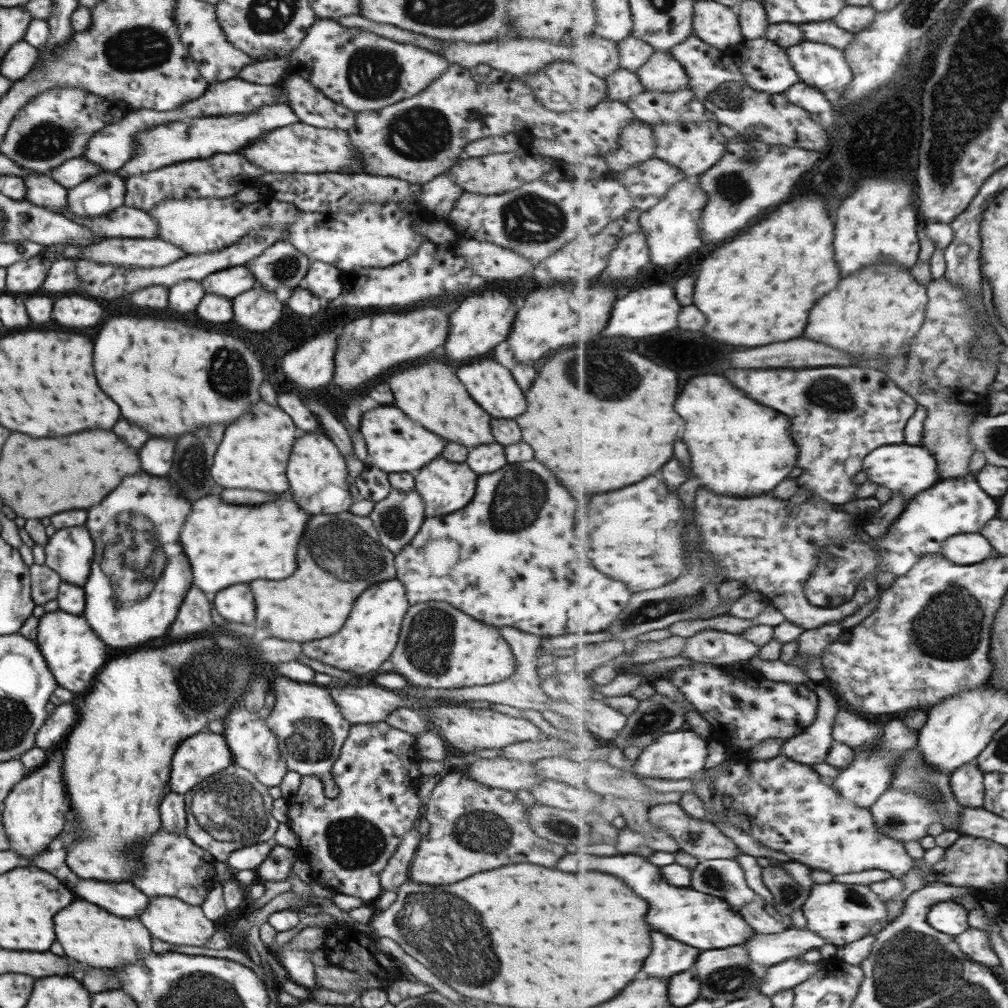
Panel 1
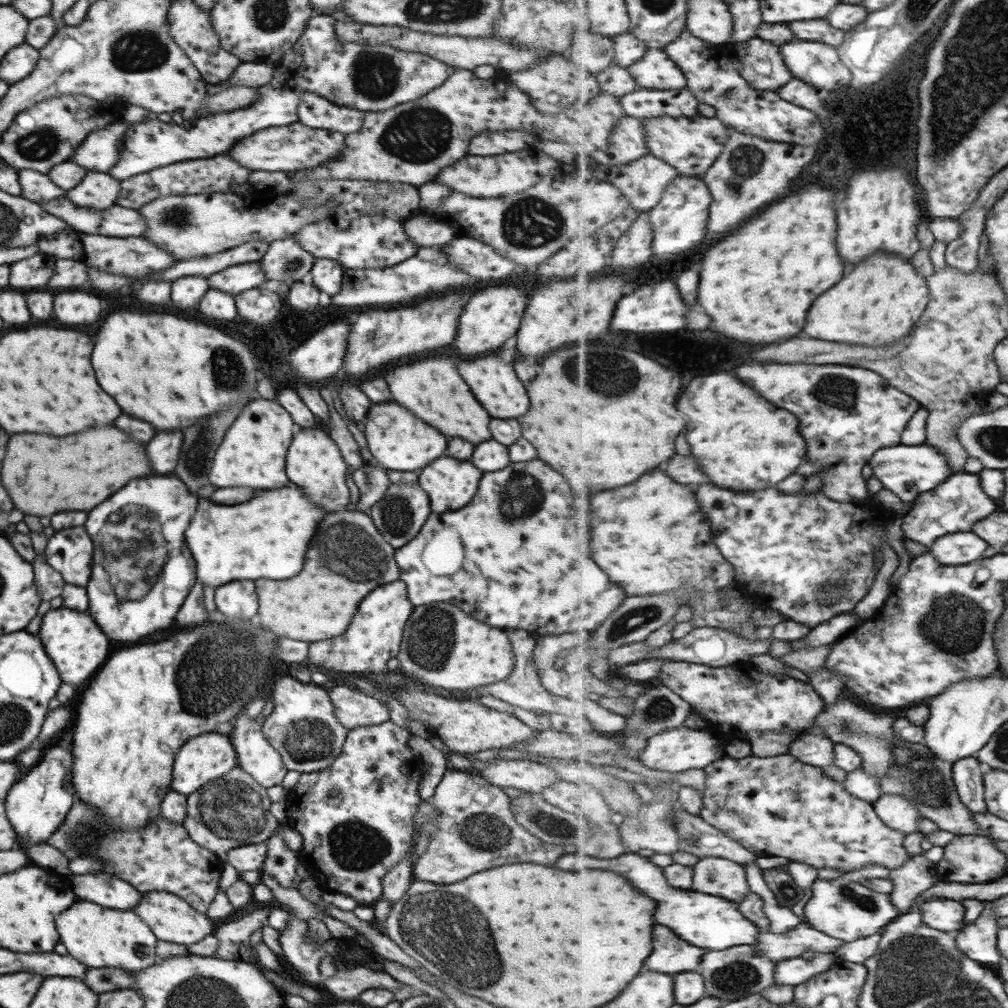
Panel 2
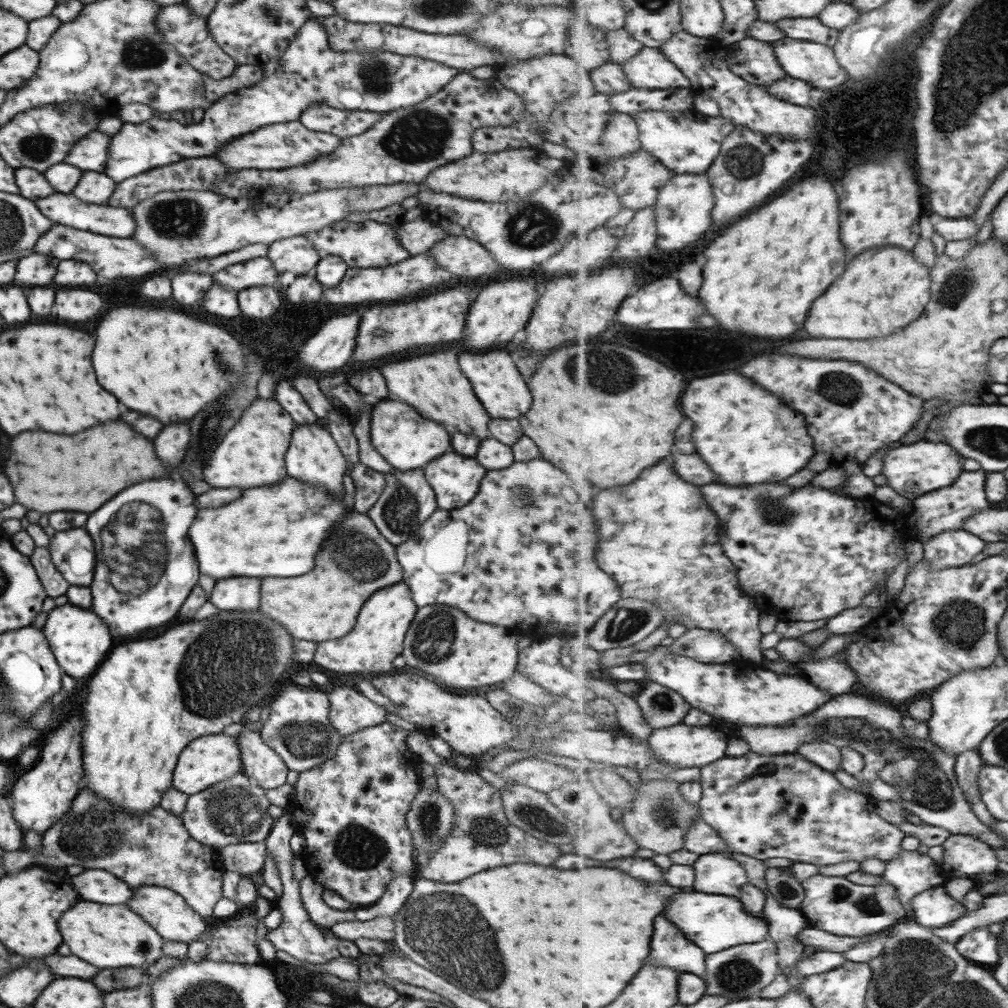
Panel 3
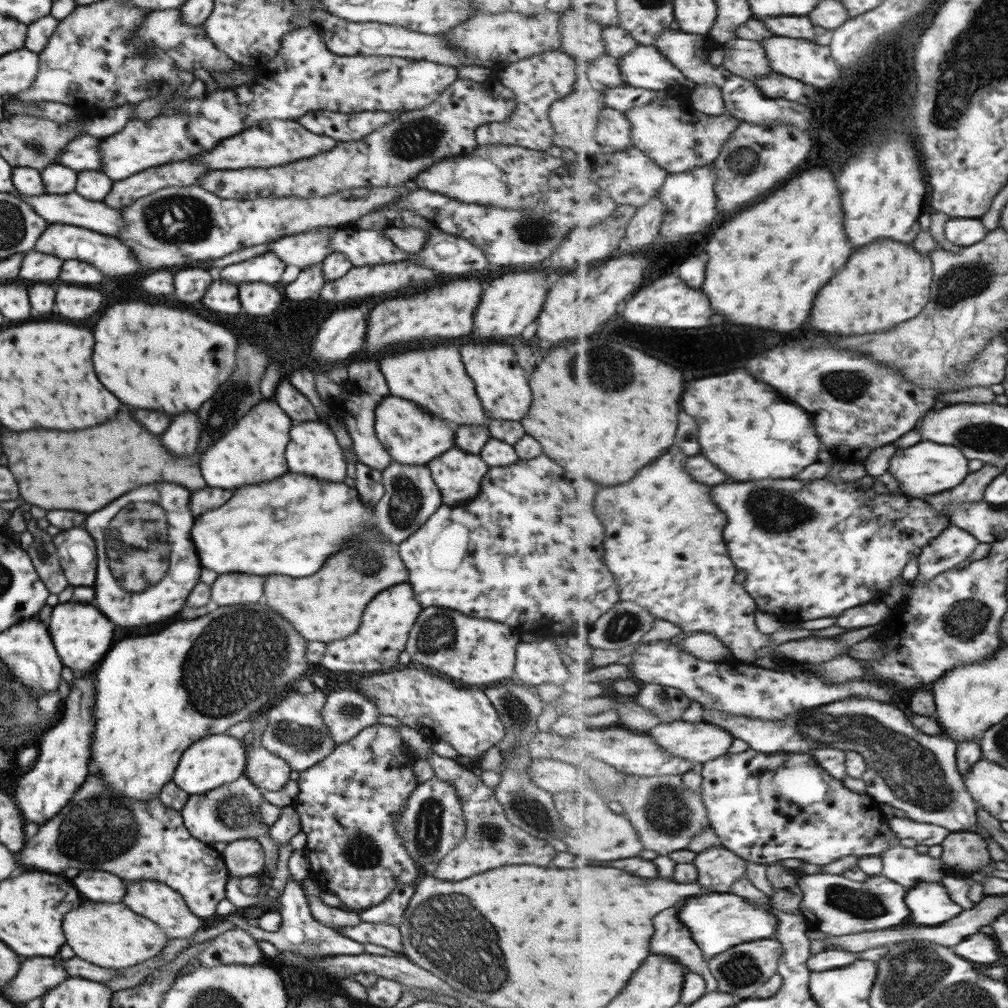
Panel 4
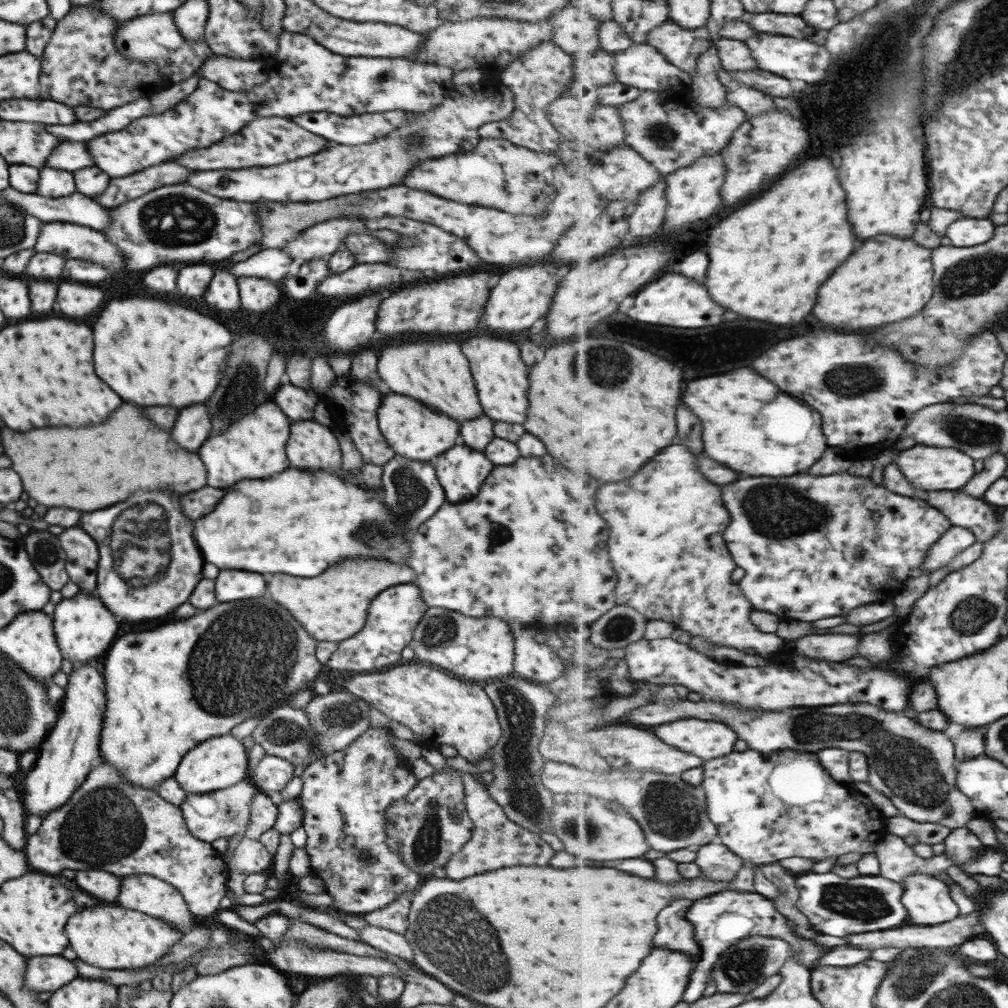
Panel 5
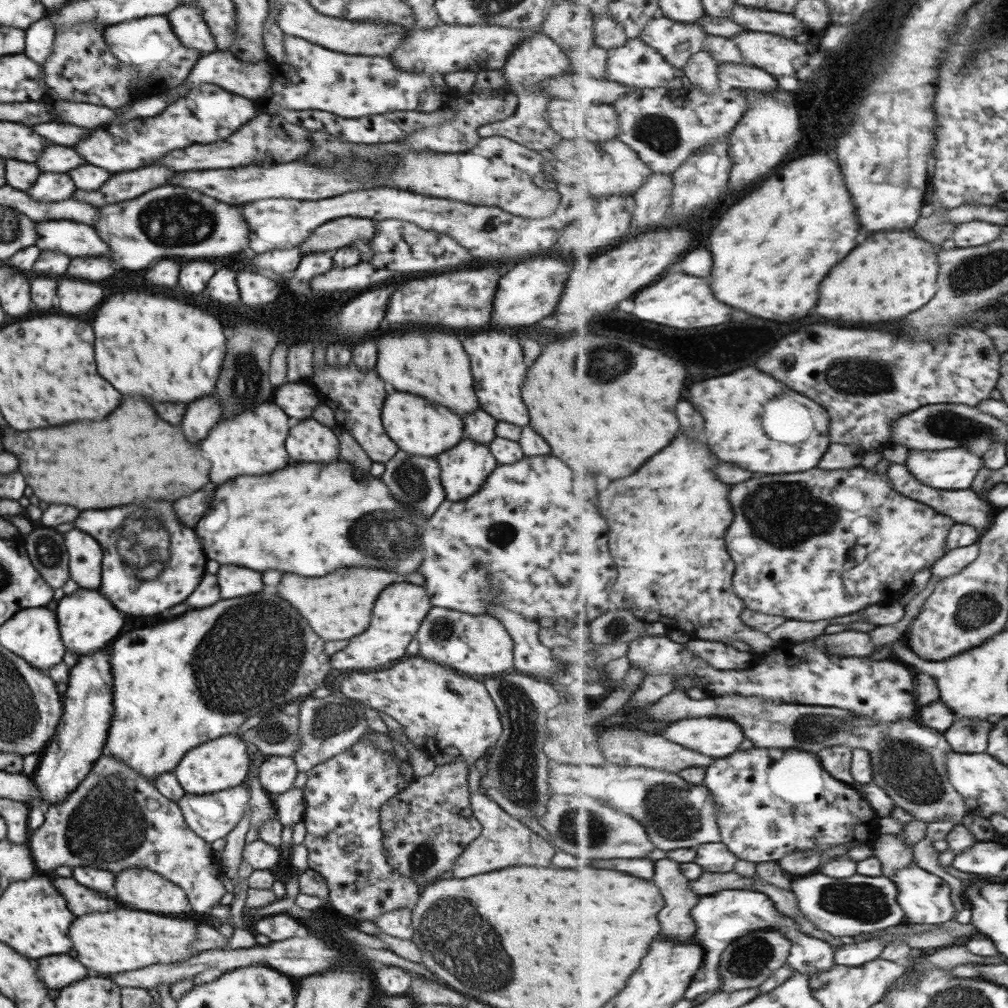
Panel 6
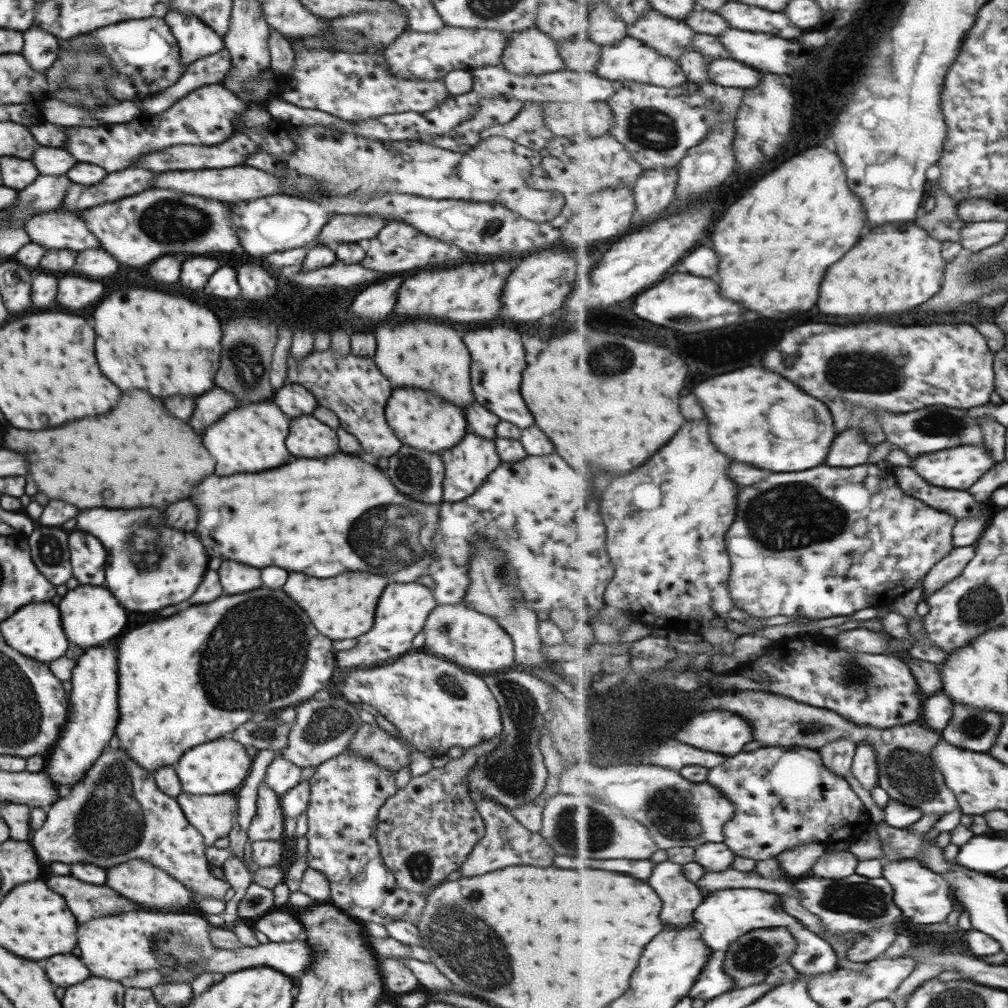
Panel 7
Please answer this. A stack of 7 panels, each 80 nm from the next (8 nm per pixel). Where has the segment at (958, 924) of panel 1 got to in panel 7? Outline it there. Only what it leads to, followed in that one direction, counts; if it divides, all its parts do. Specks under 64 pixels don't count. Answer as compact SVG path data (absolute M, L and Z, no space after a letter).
M882 859L884 877L895 888L895 904L901 908L903 914L917 924L937 924L945 922L947 916L955 910L955 902L951 898L952 888L945 882L943 875L933 872L917 859L903 859L892 861Z

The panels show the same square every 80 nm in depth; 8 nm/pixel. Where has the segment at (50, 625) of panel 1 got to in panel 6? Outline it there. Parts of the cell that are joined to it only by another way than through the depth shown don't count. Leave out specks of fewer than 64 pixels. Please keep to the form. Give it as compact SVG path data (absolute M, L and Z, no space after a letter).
M79 587L68 595L63 595L61 600L57 601L54 609L57 619L57 628L59 629L61 642L65 650L83 655L93 654L99 650L108 650L110 644L117 639L117 630L123 626L123 614L119 614L105 596L101 596L97 590L87 590Z

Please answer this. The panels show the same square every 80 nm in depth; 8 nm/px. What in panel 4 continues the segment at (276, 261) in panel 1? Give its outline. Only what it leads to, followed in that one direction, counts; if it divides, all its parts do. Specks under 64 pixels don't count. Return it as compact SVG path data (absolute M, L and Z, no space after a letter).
M323 227L294 235L283 236L269 243L268 250L285 264L303 270L315 263L321 263L330 253L328 240L336 227Z

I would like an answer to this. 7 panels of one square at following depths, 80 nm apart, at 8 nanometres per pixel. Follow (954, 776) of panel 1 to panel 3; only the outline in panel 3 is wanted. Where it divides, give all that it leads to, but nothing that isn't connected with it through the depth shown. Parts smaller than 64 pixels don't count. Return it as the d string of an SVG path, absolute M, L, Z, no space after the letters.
M978 750L967 751L957 757L956 775L958 776L959 784L963 791L965 791L980 821L991 828L991 826L998 822L998 819L989 812L986 802L983 802L980 795L981 789L979 789L978 785L978 776L985 762Z

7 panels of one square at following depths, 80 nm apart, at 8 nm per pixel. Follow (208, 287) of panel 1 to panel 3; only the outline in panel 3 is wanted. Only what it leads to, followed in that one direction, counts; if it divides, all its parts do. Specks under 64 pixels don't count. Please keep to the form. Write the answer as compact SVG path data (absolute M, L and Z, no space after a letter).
M265 256L230 264L213 274L213 282L225 286L227 290L243 290L261 284L273 284L276 275L271 261Z

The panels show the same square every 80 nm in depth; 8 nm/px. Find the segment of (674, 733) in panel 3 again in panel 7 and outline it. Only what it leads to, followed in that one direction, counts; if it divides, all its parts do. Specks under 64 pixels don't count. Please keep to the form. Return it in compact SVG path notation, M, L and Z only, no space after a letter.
M713 710L713 712L703 712L703 714L695 716L693 720L689 720L679 730L677 740L694 747L699 747L701 750L733 756L739 754L745 744L753 742L753 726L741 714L725 712L725 710Z

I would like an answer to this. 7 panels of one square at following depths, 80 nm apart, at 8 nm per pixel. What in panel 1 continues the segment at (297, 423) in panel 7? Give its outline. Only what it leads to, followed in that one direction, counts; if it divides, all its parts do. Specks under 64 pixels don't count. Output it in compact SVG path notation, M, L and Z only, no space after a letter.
M309 432L295 438L287 460L287 482L293 492L293 500L309 514L338 514L352 505L347 488L348 470L333 442L319 432Z

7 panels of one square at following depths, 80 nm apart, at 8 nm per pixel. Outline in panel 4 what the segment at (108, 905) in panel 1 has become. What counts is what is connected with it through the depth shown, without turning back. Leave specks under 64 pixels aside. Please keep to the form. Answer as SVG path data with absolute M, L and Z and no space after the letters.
M83 870L73 878L73 886L83 898L95 902L119 903L125 894L125 882L102 870Z

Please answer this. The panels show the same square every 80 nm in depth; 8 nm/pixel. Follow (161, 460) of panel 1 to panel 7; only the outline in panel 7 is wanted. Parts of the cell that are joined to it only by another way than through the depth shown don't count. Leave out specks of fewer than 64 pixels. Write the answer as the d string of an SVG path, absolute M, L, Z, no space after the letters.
M215 386L213 390L195 398L195 410L189 424L197 434L201 434L209 424L213 424L219 416L229 412L233 406L235 406L235 396Z

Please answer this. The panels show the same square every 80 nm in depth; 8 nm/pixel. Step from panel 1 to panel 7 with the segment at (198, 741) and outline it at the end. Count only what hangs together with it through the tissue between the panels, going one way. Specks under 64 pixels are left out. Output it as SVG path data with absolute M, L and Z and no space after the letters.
M223 736L187 750L173 768L181 782L181 791L201 796L237 791L245 781L251 763L242 744Z

